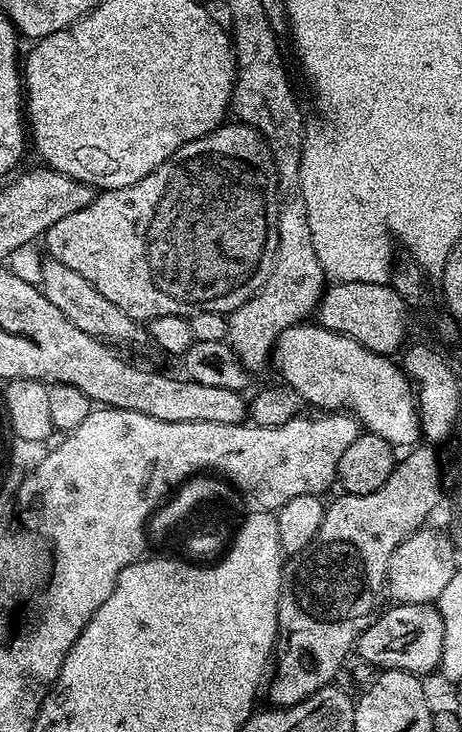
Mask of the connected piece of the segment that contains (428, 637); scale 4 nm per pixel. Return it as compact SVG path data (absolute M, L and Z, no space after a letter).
M393 603L391 607L386 609L384 613L381 611L367 625L369 628L365 627L360 635L356 637L355 655L360 655L361 657L357 657L365 665L376 670L401 668L404 672L417 674L432 672L435 668L437 671L444 659L444 639L446 638L446 630L439 608L436 607L435 603Z

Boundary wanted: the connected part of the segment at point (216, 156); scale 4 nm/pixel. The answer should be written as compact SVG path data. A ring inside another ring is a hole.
M225 122L216 128L209 136L198 138L194 142L186 142L162 166L158 166L146 178L134 182L125 188L109 188L101 191L90 202L90 206L82 206L74 214L54 222L50 230L44 233L43 243L48 243L47 255L51 259L62 262L62 266L70 266L70 270L82 274L102 298L114 302L118 310L123 310L137 322L147 322L154 318L162 318L162 314L178 314L191 317L196 312L222 312L231 314L238 306L242 306L266 282L272 273L278 250L278 218L280 217L280 202L276 187L276 167L272 161L272 152L268 143L260 137L249 124Z

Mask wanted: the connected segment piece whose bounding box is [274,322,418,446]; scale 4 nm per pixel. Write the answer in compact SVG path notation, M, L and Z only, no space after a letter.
M301 322L282 330L282 334L276 340L274 364L275 360L276 368L284 379L281 381L294 389L305 405L313 404L316 407L313 409L316 410L347 409L369 433L377 435L393 446L412 446L417 443L418 405L414 384L403 367L397 361L395 364L395 359L366 350L358 342L354 342L354 338L331 332L319 322Z

